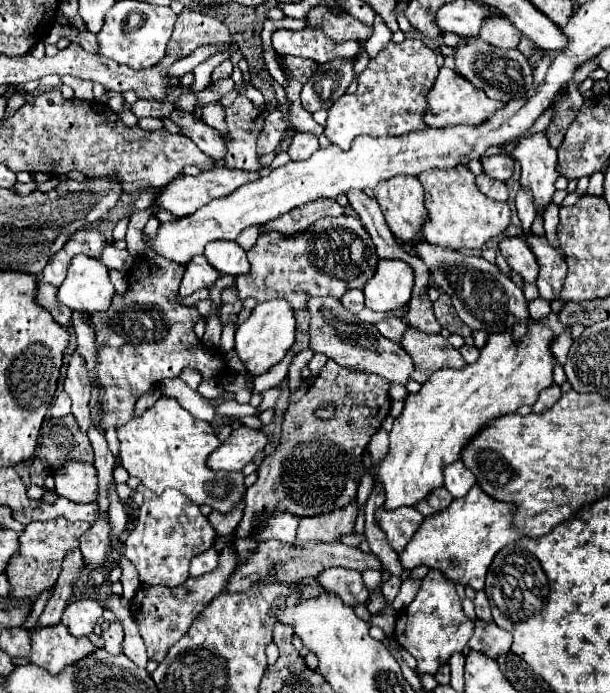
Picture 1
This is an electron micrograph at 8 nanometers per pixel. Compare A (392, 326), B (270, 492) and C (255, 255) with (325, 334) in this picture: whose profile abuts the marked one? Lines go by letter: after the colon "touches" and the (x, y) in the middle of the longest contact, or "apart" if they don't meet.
A: touches (384, 336)
B: touches (360, 371)
C: touches (309, 314)

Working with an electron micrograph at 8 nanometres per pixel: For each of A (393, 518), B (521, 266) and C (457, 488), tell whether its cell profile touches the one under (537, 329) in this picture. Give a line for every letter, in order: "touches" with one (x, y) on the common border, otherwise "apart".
A: touches (397, 507)
B: apart
C: touches (443, 471)

